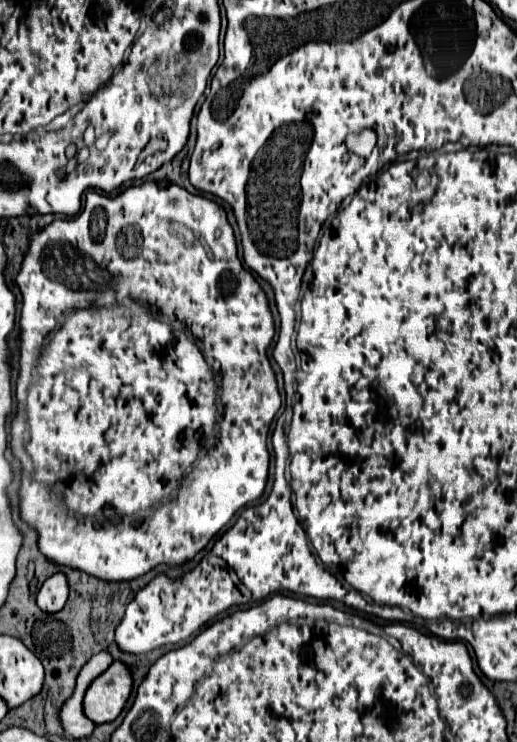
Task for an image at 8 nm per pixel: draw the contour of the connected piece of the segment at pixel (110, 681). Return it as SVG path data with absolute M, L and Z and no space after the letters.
M113 662L87 690L85 694L85 716L95 724L105 724L115 720L133 690L133 678L123 662Z

